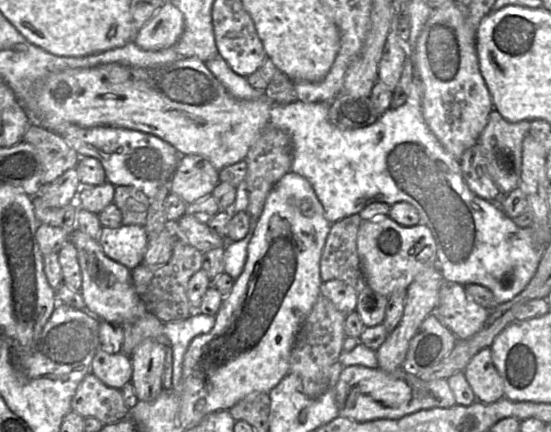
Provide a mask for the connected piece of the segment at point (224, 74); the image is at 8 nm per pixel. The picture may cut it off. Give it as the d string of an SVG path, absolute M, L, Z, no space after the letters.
M220 55L204 62L204 64L233 97L252 100L265 95L265 90L251 87L247 79L236 74Z

